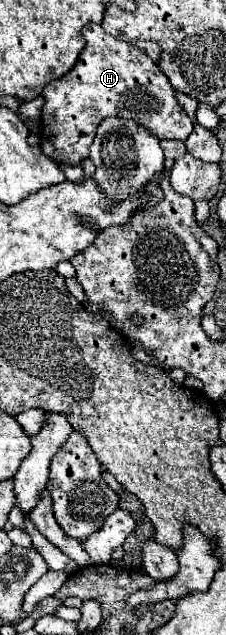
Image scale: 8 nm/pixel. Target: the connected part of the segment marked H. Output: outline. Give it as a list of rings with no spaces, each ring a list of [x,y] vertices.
[[[96,23],[84,25],[82,35],[86,37],[86,47],[78,63],[64,77],[50,81],[42,89],[42,155],[56,165],[80,165],[90,155],[90,143],[98,123],[108,117],[134,119],[158,139],[184,141],[190,135],[194,129],[190,117],[178,105],[168,79],[142,49],[112,37]]]

